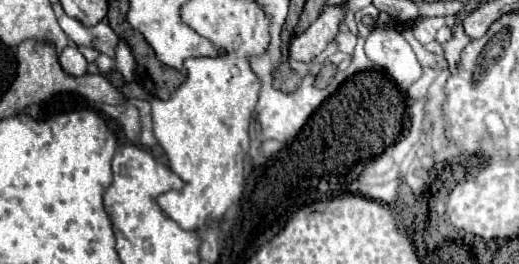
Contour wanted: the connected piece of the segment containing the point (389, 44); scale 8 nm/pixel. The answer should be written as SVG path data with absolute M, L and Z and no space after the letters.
M375 28L365 40L365 54L373 64L385 68L401 90L407 90L423 74L421 64L398 30Z

